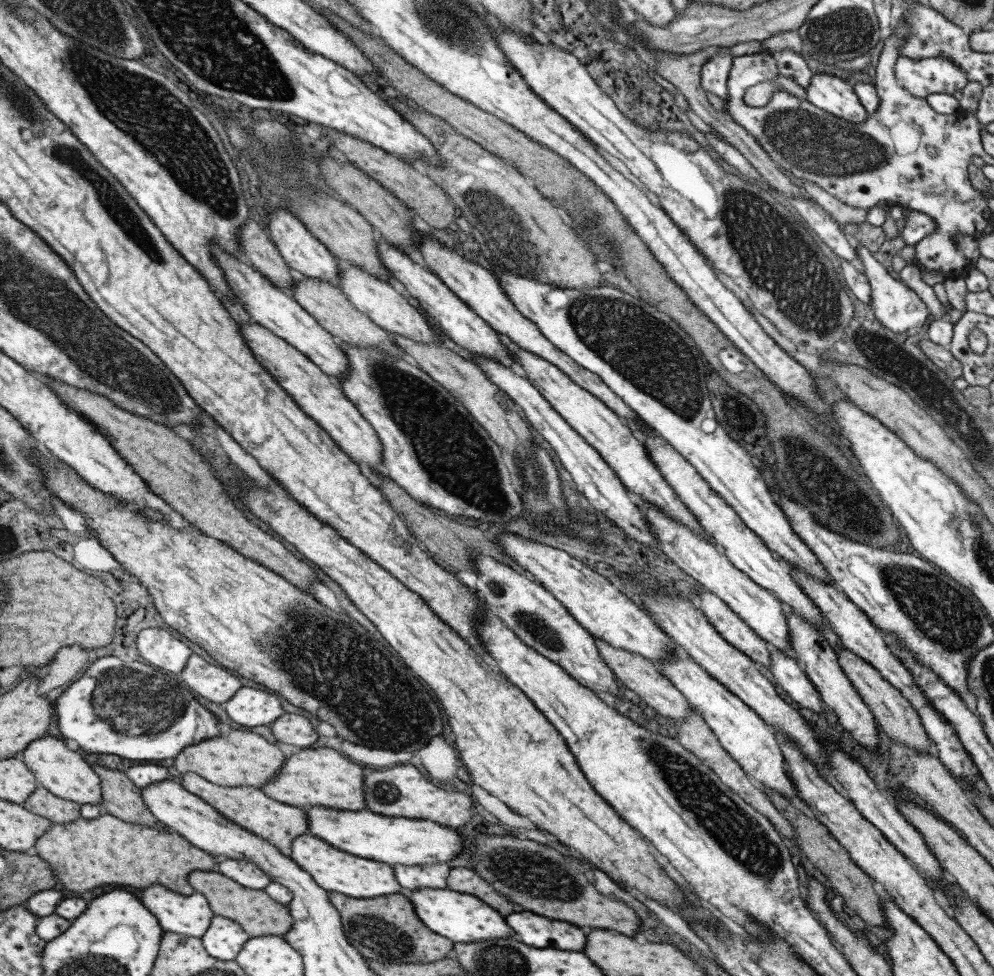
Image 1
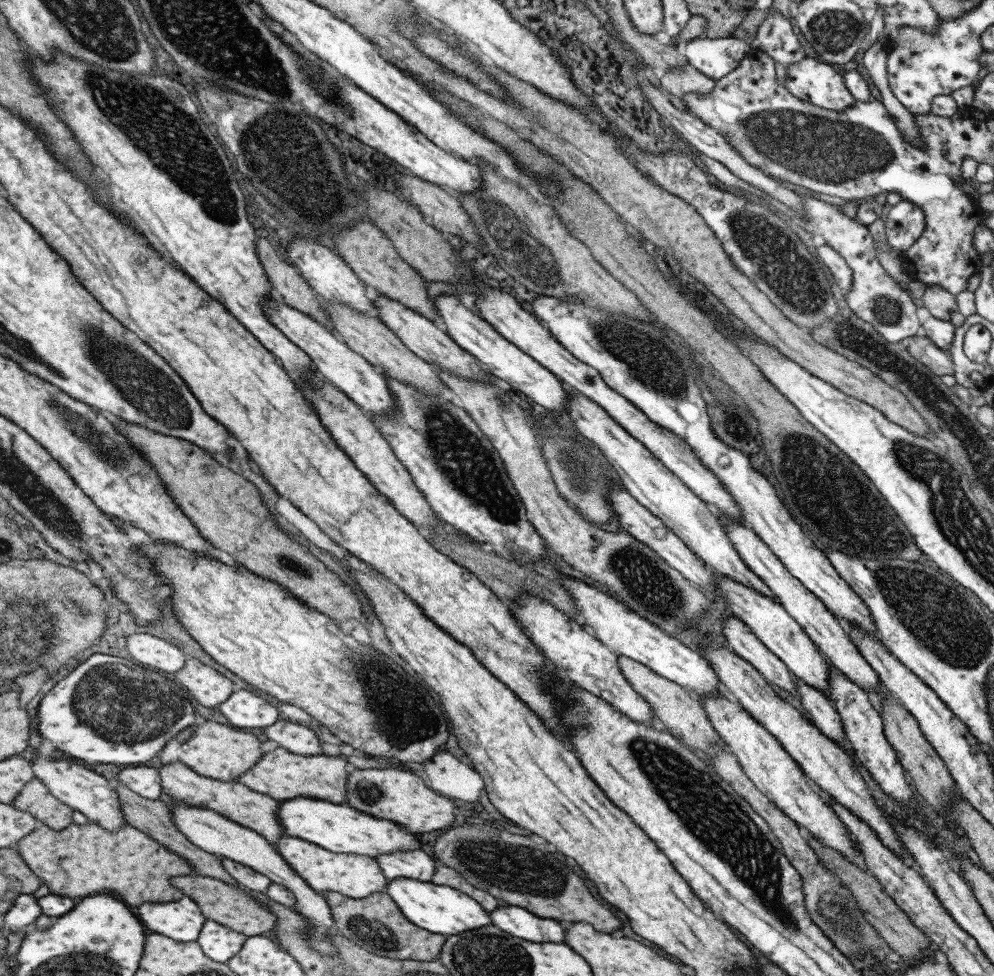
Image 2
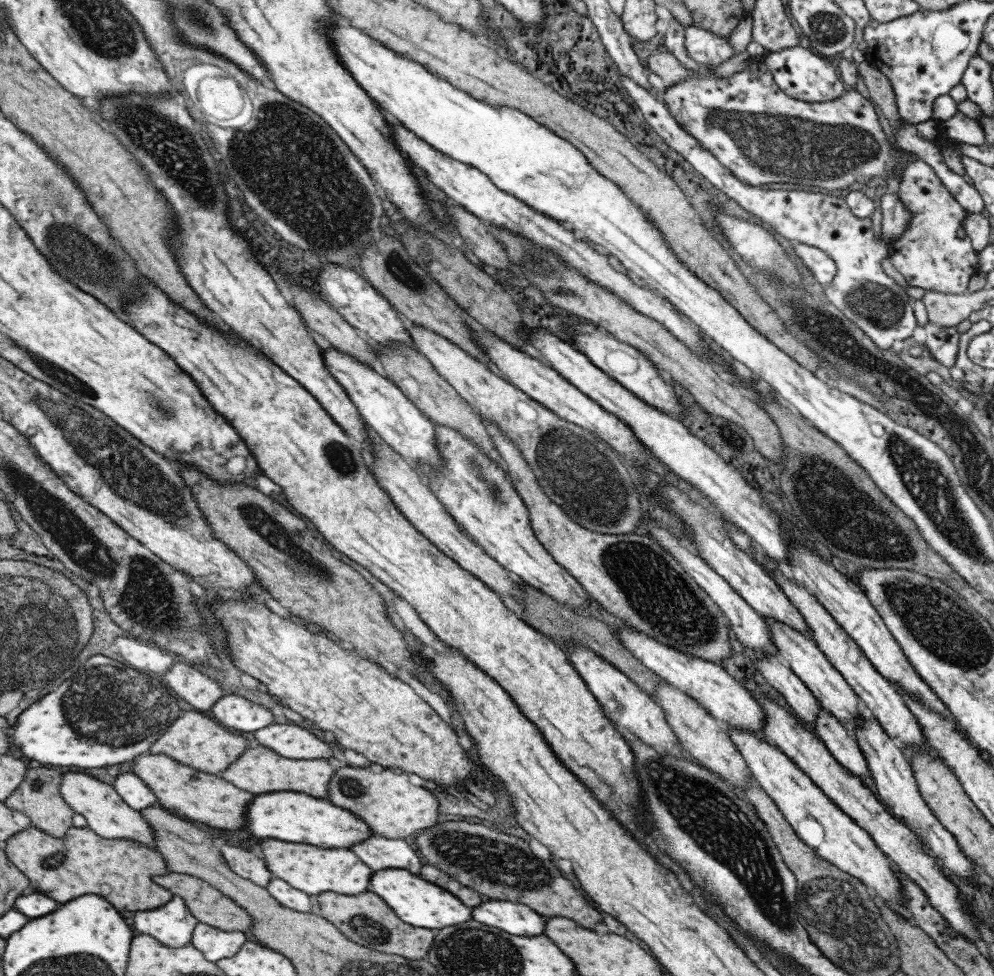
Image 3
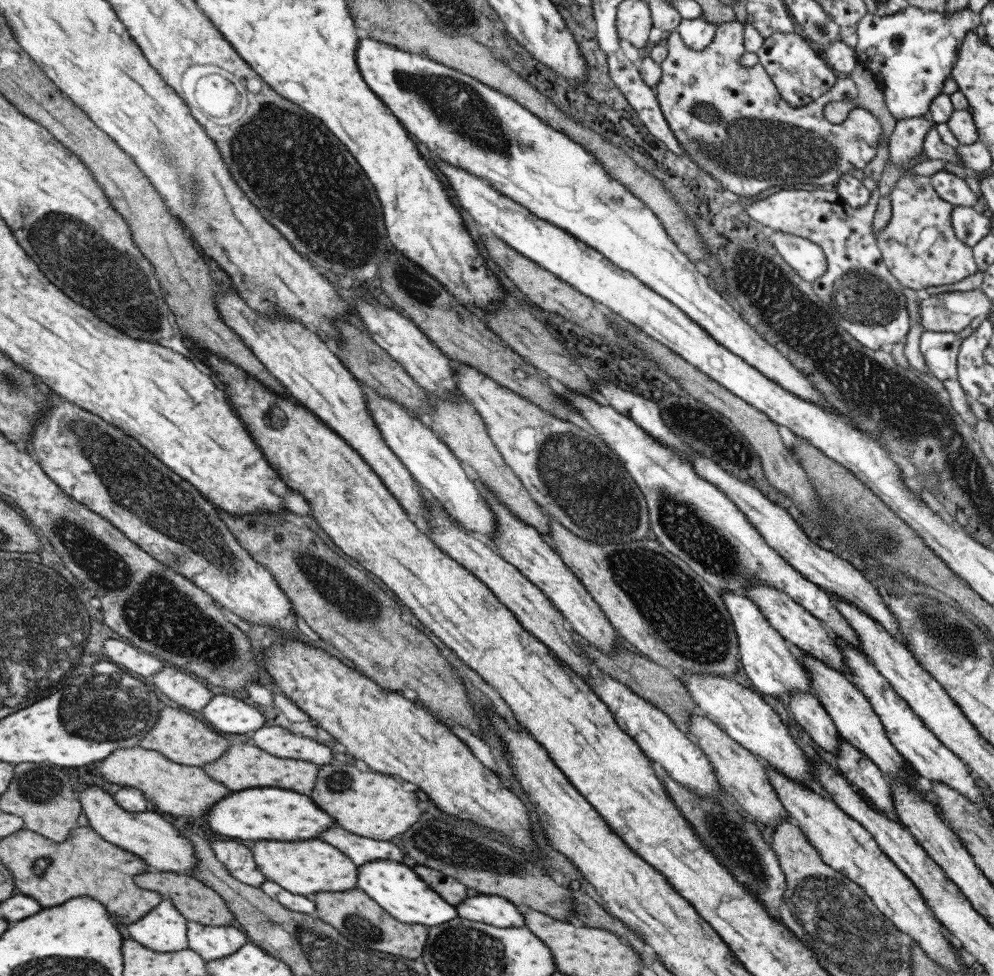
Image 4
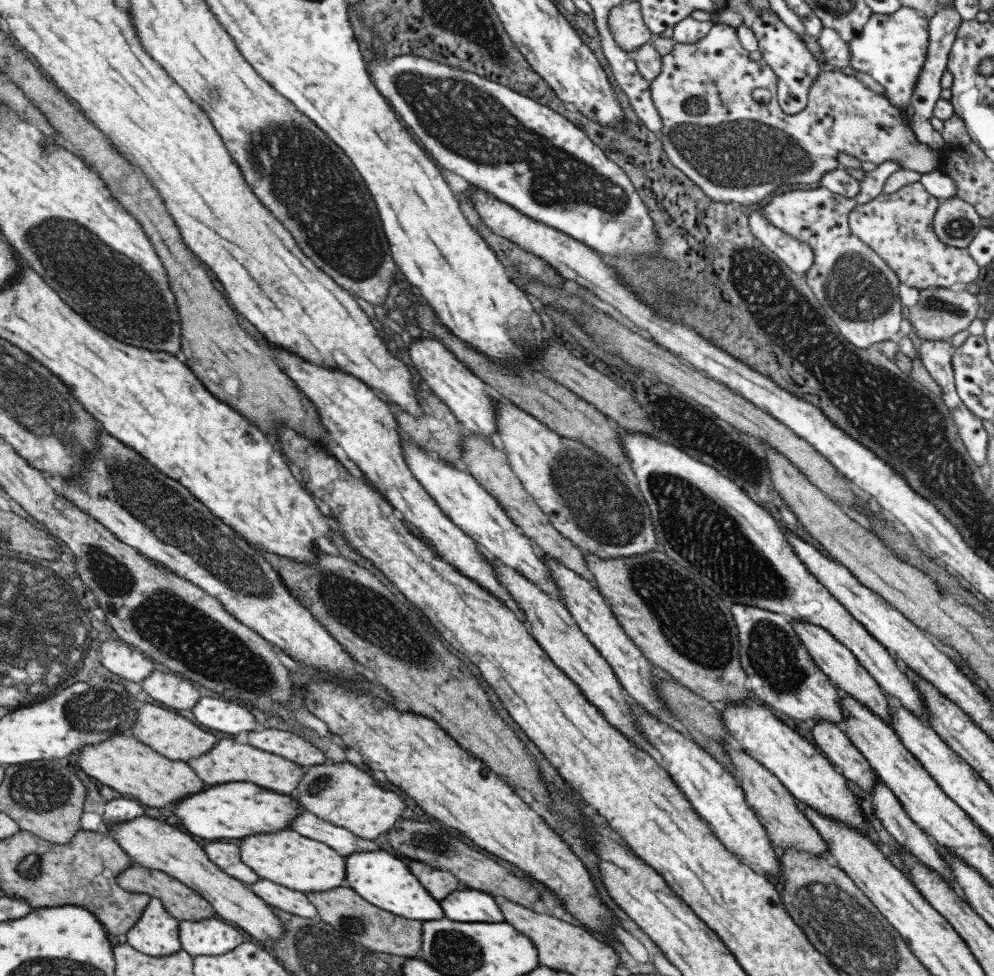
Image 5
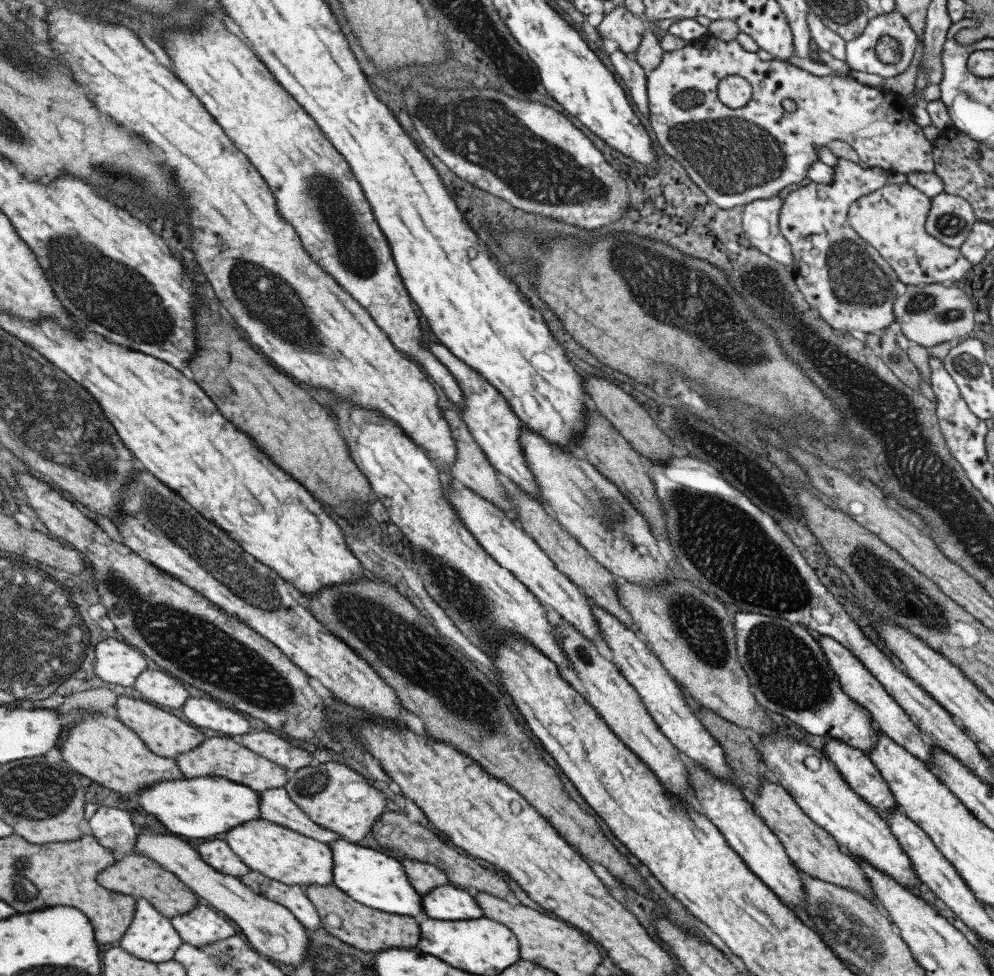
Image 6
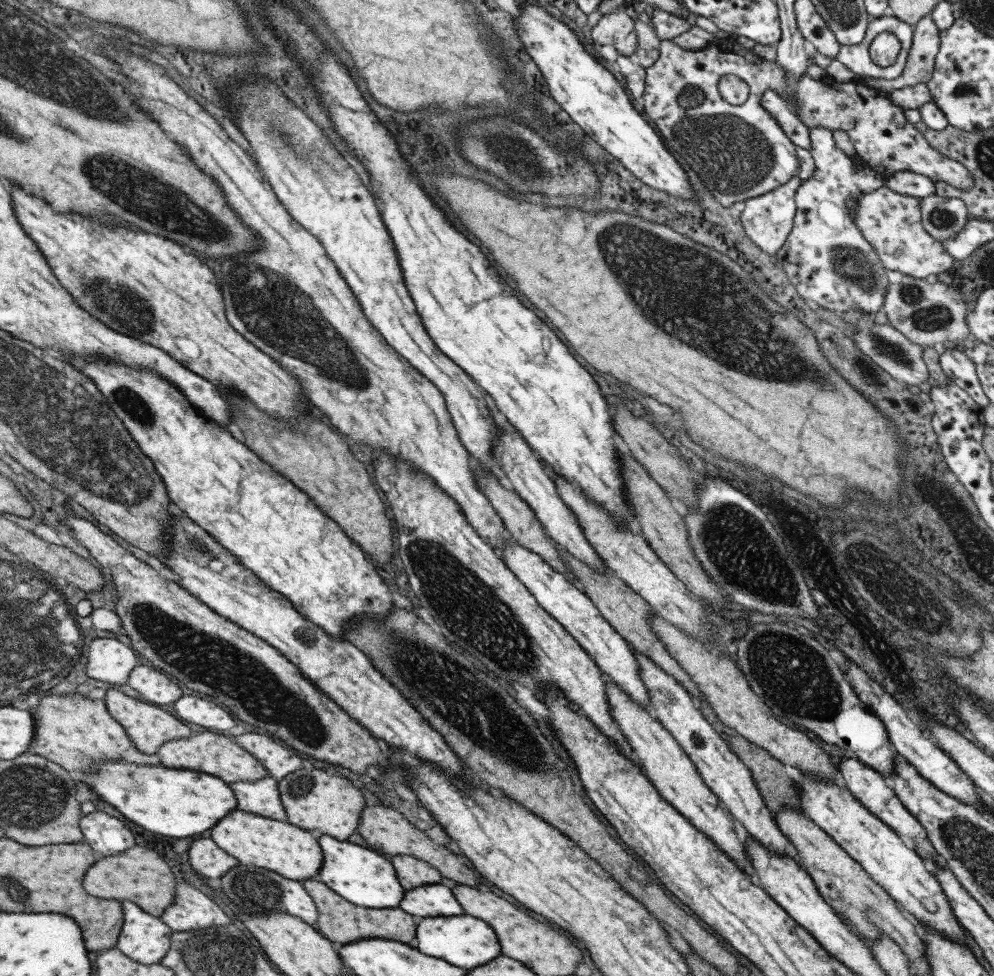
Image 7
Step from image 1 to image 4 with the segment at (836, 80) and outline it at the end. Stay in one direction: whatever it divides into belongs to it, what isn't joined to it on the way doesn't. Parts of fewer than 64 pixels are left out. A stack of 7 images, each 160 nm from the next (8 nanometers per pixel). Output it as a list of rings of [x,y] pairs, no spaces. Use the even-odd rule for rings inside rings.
[[[796,30],[770,34],[763,39],[763,44],[754,54],[758,56],[758,63],[764,68],[767,76],[770,76],[781,100],[792,107],[800,107],[819,98],[834,86],[838,76],[825,62],[820,52],[801,34],[797,34]]]

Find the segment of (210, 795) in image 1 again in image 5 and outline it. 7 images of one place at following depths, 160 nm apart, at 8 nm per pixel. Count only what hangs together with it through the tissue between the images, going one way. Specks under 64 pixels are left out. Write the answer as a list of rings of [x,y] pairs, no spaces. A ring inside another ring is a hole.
[[[116,734],[102,740],[99,745],[86,746],[77,758],[77,764],[83,772],[97,778],[101,784],[113,788],[123,796],[141,801],[141,804],[150,808],[163,806],[168,810],[177,800],[183,800],[205,788],[205,784],[193,774],[186,762],[172,761],[161,756],[131,734]]]

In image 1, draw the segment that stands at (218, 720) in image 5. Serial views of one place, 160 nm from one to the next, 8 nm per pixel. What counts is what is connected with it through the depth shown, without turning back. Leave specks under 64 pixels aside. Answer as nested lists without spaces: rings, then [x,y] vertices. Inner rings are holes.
[[[242,686],[223,708],[233,722],[243,726],[269,726],[284,713],[274,694]]]

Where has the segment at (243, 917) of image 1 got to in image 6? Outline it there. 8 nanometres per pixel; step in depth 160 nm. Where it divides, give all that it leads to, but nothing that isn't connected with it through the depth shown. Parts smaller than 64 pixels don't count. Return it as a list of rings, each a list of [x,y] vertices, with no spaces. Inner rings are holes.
[[[134,853],[116,860],[105,872],[101,872],[101,884],[105,884],[105,888],[113,892],[125,892],[129,896],[145,898],[168,919],[179,914],[187,914],[198,904],[194,892],[191,892],[174,874],[161,868],[155,860]]]

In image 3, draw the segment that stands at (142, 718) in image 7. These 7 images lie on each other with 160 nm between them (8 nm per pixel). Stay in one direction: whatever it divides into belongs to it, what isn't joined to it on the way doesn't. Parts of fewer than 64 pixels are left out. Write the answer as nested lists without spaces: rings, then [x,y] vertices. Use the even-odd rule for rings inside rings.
[[[183,712],[169,729],[156,739],[149,747],[151,754],[163,754],[176,760],[179,764],[195,768],[199,772],[207,774],[219,774],[223,772],[241,752],[247,748],[247,742],[241,736],[235,736],[227,732],[223,726],[217,726],[213,720],[209,720],[203,714],[197,712]]]

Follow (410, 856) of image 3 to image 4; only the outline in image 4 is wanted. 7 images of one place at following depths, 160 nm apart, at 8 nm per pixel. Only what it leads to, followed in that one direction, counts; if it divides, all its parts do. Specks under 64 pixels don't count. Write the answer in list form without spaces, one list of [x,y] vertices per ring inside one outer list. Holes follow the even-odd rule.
[[[343,828],[325,830],[325,832],[321,832],[321,836],[315,836],[315,838],[321,838],[323,842],[329,842],[330,845],[338,848],[357,866],[374,860],[401,862],[406,857],[403,850],[390,841],[357,836],[356,834],[345,832]]]

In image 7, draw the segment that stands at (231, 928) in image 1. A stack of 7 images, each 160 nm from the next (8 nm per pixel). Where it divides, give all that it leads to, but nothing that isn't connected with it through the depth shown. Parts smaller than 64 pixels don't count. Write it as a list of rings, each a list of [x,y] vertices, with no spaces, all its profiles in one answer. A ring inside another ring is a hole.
[[[182,881],[176,883],[174,901],[164,910],[160,919],[172,932],[199,932],[203,928],[231,923],[211,898]]]

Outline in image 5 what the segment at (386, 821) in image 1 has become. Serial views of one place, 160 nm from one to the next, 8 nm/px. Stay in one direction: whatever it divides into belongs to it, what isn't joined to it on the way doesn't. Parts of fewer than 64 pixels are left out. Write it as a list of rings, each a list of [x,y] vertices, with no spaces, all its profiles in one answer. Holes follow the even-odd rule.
[[[229,782],[209,786],[207,790],[181,800],[181,804],[171,804],[168,810],[179,818],[189,834],[211,840],[237,841],[257,832],[273,834],[282,828],[287,829],[302,809],[291,794],[276,793],[251,783]]]

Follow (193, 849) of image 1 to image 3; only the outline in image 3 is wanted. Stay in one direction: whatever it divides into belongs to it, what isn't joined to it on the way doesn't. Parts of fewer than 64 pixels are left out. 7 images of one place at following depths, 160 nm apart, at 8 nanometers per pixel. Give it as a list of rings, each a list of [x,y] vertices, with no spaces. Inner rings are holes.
[[[31,826],[12,836],[3,846],[8,857],[30,878],[32,888],[37,888],[39,892],[43,892],[63,904],[69,900],[75,900],[83,894],[101,894],[101,896],[105,896],[105,900],[113,900],[113,904],[117,904],[117,908],[127,910],[127,912],[137,912],[137,910],[161,907],[169,902],[173,895],[153,881],[153,876],[161,876],[169,872],[160,852],[134,840],[106,839],[99,836],[89,826],[71,827],[64,837],[51,836],[48,832]]]

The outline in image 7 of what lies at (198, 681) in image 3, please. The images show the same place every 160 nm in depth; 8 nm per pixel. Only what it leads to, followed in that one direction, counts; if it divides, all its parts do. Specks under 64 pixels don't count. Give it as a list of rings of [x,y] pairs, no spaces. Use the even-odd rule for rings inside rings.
[[[141,665],[131,672],[127,684],[150,704],[166,706],[182,695],[181,690],[173,682],[175,681],[171,677],[159,674],[159,670],[155,672],[151,667]]]

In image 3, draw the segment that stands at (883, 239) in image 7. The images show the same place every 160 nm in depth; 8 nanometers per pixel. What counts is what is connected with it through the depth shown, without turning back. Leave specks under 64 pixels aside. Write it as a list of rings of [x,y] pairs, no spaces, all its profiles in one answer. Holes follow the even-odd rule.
[[[909,159],[905,163],[895,194],[911,213],[911,218],[903,234],[890,244],[887,242],[891,265],[909,286],[945,294],[966,291],[967,280],[978,272],[976,252],[962,227],[966,210],[955,202],[924,161]]]

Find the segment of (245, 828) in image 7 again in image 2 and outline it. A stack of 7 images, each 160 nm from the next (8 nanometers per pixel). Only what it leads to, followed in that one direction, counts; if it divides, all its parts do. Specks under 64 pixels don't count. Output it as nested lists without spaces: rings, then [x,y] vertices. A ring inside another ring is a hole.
[[[282,837],[274,844],[275,850],[315,892],[338,892],[347,898],[361,899],[375,892],[384,892],[388,880],[375,859],[363,855],[334,853],[297,837]]]

